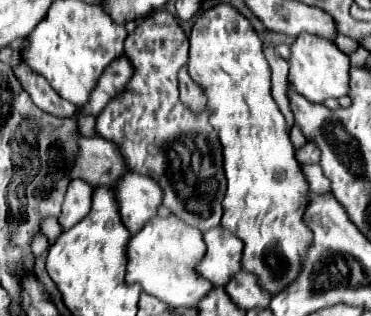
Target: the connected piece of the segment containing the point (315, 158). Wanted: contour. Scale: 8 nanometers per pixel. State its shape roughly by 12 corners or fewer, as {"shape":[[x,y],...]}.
{"shape":[[313,142],[295,156],[303,164],[319,164],[319,148]]}

